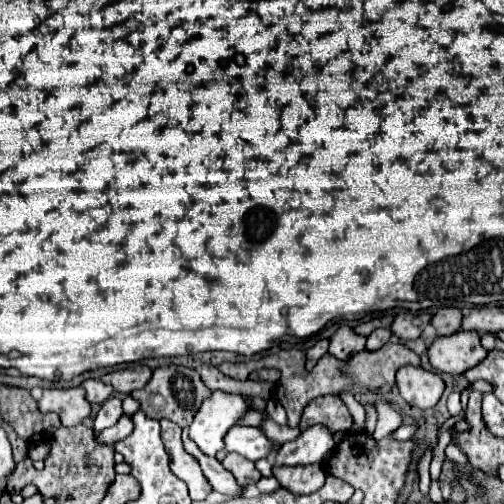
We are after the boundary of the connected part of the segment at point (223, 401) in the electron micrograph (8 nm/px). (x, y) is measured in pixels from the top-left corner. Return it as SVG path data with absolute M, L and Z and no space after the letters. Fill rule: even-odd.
M212 391L194 415L190 437L206 455L216 455L224 449L224 435L228 429L234 427L248 409L252 409L252 405L244 395Z

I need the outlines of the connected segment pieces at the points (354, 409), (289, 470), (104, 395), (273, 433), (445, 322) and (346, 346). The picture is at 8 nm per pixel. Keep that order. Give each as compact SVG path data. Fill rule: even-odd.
M342 393L340 399L344 401L344 405L348 407L352 419L354 419L350 431L352 431L352 433L360 433L360 431L364 431L364 423L366 423L366 409L364 409L356 399L354 399L352 393Z
M322 463L296 465L296 467L272 467L272 471L282 487L298 495L308 495L318 491L326 479L326 471Z
M86 379L82 383L82 387L86 389L86 399L90 403L104 403L112 395L112 391L114 391L112 385L106 385L106 383L98 381L98 379Z
M266 419L262 425L262 431L272 439L272 441L276 441L276 443L286 443L286 441L292 441L292 439L296 439L298 437L298 429L292 429L292 427L280 427L280 425L276 425L272 419Z
M442 307L432 317L432 325L438 331L438 335L456 333L460 329L460 321L462 321L462 313L456 307Z
M340 325L338 331L330 337L330 353L342 361L346 361L350 355L362 351L366 345L366 339L362 335L358 335L352 327L348 325Z

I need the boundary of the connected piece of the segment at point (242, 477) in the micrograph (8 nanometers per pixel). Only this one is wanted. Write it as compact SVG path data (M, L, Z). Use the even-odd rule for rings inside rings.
M228 453L228 455L224 457L222 465L224 465L224 469L228 469L228 471L236 477L236 481L238 481L240 485L256 483L256 481L262 477L260 471L254 467L252 461L246 461L242 455L236 455L236 453Z

